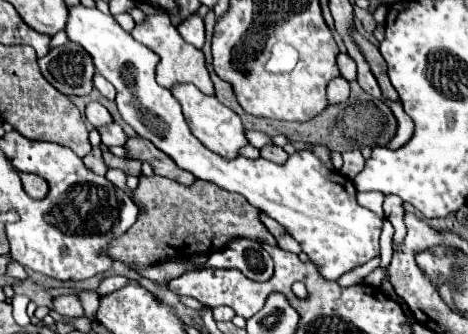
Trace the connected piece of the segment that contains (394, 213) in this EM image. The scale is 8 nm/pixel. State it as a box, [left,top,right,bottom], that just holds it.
[383,195,405,241]

